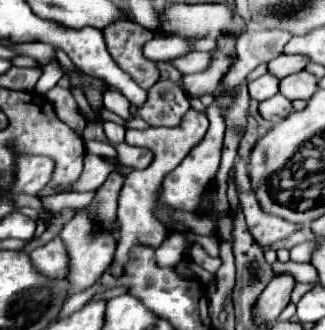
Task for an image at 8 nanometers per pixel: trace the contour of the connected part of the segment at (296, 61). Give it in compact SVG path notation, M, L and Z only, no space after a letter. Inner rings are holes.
M283 53L283 55L279 55L277 59L273 59L269 63L269 73L277 75L279 79L283 79L287 75L303 71L307 67L307 63L309 63L309 59L303 57L303 55L285 55Z

